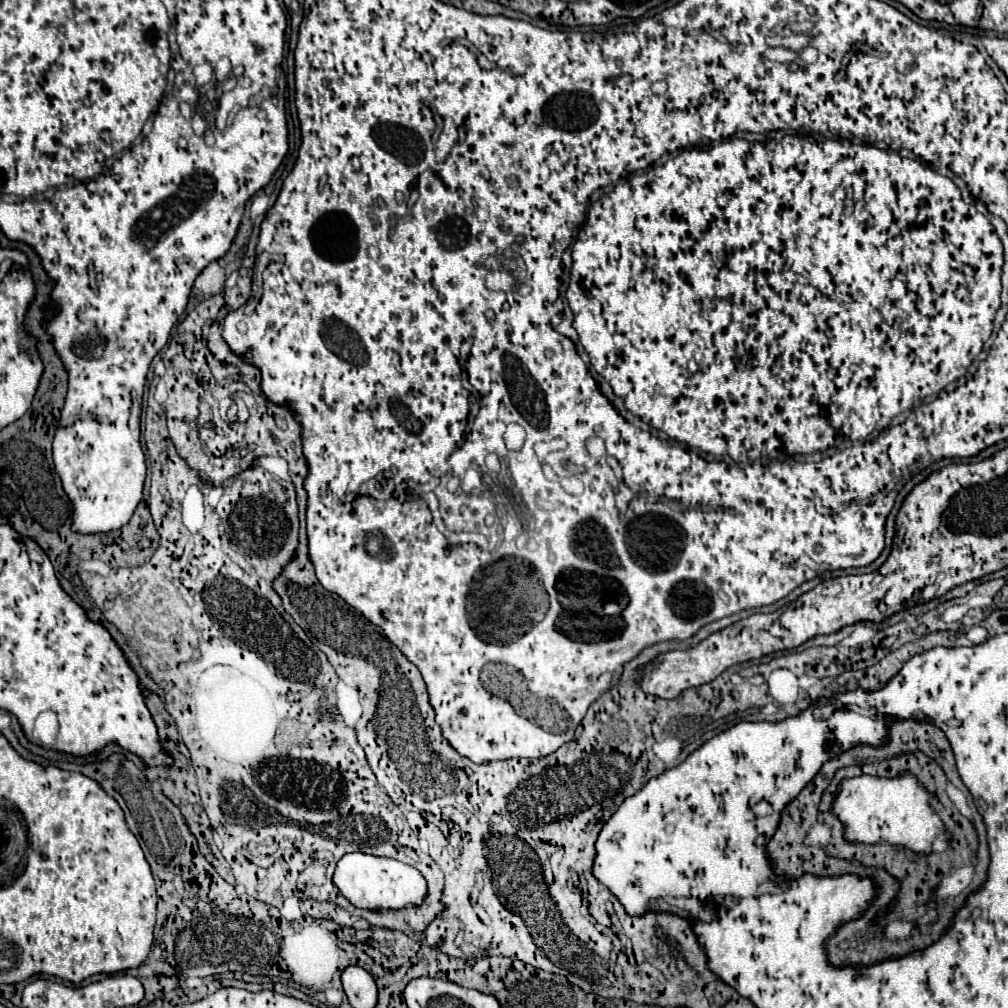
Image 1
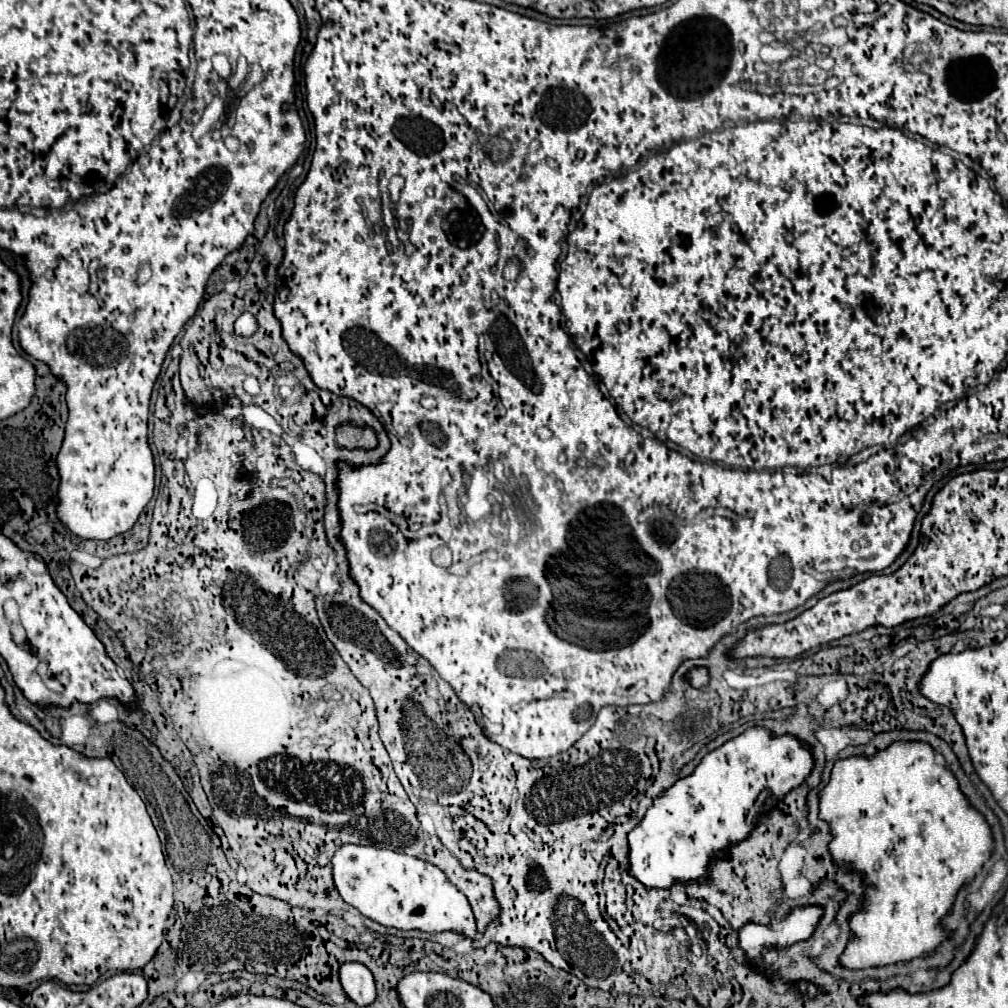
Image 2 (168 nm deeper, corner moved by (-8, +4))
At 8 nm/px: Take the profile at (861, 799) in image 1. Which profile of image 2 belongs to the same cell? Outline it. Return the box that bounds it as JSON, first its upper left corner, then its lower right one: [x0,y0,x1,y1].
[819,741,993,969]

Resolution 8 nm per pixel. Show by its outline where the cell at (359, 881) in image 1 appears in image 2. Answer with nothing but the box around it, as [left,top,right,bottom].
[331,845,477,939]

